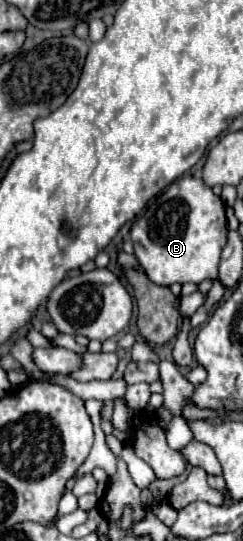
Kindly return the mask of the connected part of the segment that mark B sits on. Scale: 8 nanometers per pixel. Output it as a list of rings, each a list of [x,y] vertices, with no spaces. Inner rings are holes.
[[[183,176],[163,190],[147,206],[145,214],[135,220],[131,240],[145,274],[159,286],[217,280],[221,250],[227,242],[225,204],[201,178]]]

